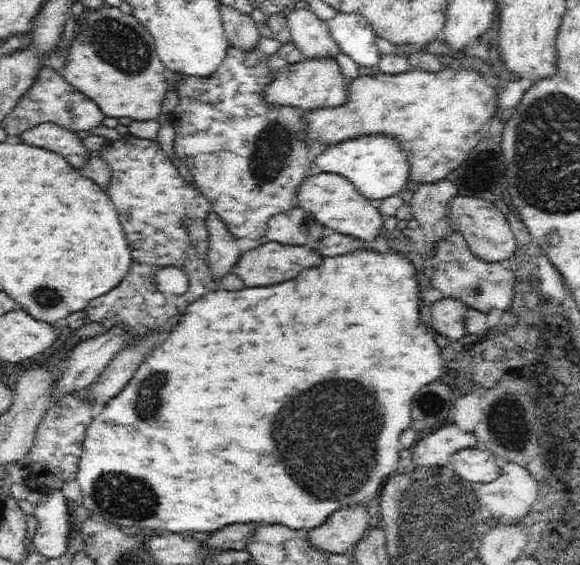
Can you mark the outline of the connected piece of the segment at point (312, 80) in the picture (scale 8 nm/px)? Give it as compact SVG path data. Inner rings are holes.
M310 57L288 64L275 73L275 78L265 89L265 102L274 106L290 106L305 111L326 107L339 107L347 100L349 80L340 72L334 57Z

